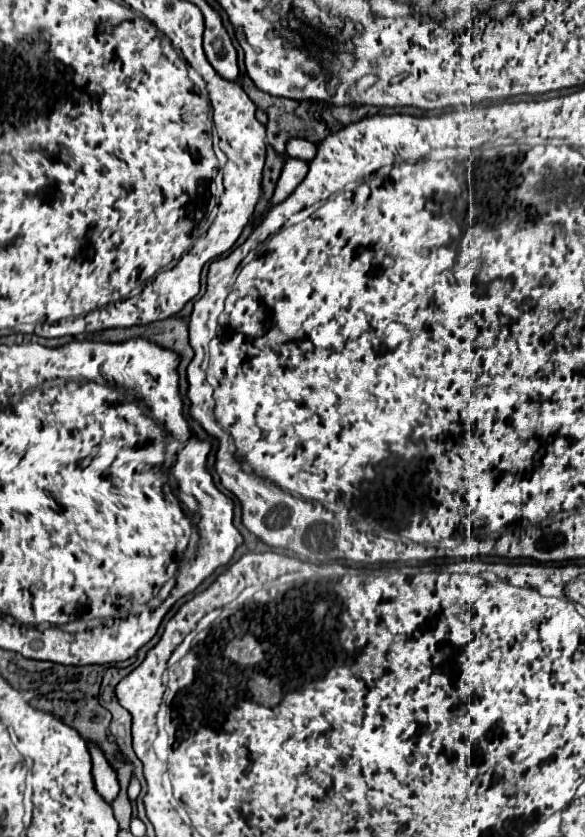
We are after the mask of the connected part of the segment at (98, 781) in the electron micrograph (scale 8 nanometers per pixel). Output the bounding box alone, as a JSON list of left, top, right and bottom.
[88,746,120,802]

